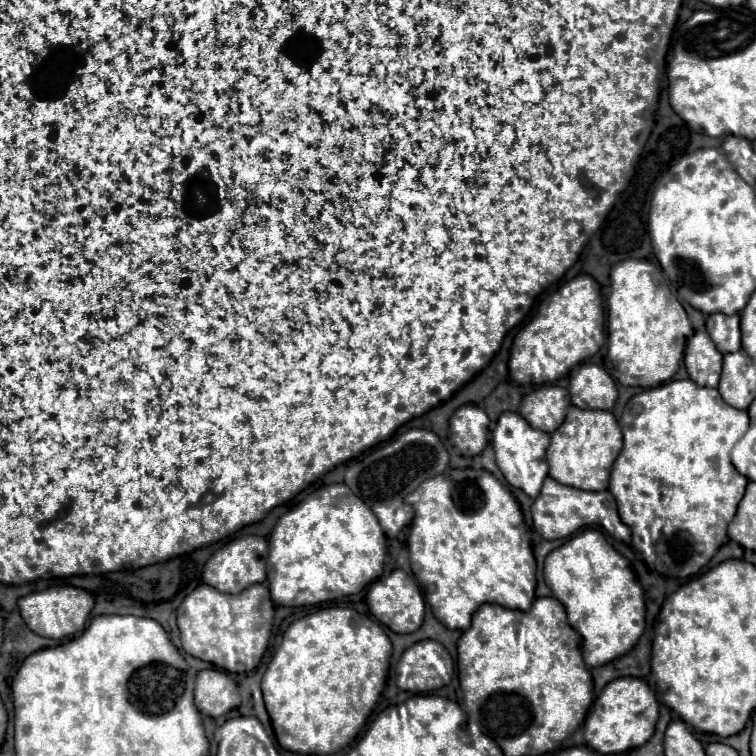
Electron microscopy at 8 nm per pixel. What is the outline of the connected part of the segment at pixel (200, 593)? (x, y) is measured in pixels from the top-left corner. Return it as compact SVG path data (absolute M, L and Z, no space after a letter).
M199 584L177 608L177 626L183 650L203 662L231 672L251 672L263 658L273 624L273 602L265 584L253 584L233 596L223 594L207 584Z

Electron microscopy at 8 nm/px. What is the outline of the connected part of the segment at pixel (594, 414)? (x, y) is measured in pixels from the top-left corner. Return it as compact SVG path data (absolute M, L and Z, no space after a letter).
M571 406L565 422L551 434L551 446L547 448L549 476L565 486L579 490L607 490L609 474L621 448L621 428L611 412L581 410L577 406Z

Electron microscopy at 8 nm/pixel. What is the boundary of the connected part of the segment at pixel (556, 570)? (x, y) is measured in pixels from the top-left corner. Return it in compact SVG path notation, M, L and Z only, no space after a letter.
M583 530L545 558L545 582L565 606L569 626L579 634L587 666L603 666L635 646L645 630L643 590L631 564L611 548L599 530Z

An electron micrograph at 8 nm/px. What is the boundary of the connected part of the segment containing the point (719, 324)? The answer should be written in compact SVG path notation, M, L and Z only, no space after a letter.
M711 314L707 316L707 332L711 340L717 344L721 354L741 350L741 332L739 332L739 316L725 316L725 314Z

